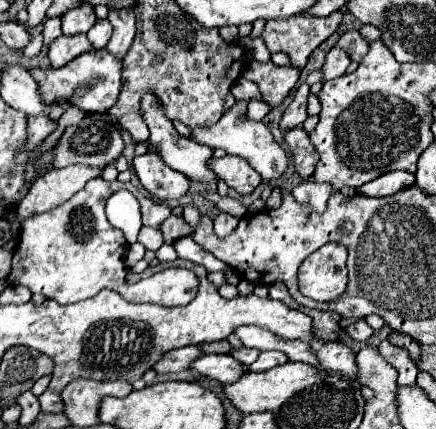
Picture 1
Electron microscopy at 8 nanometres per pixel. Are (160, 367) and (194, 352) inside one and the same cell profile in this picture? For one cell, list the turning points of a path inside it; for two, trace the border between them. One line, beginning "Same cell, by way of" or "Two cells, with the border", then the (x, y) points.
Same cell, by way of (175, 366)

